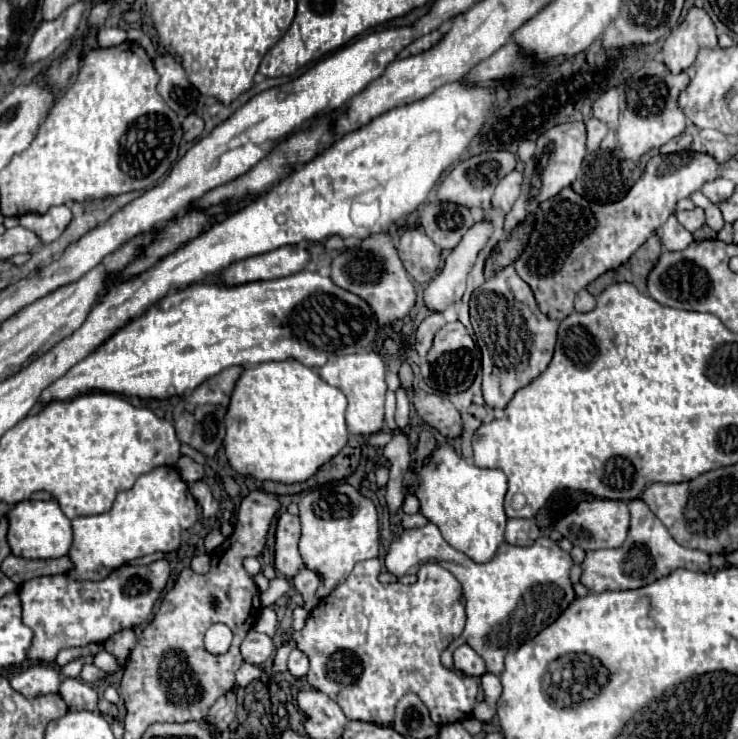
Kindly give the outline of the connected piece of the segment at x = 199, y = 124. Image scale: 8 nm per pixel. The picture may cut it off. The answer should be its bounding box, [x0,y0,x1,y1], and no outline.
[183,113,203,141]

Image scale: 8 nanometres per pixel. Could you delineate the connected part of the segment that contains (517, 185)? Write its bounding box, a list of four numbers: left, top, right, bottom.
[493,171,523,211]

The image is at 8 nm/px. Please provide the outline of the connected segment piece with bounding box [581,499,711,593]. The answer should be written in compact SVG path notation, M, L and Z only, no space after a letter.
M635 499L629 503L631 511L631 529L629 535L619 549L599 549L599 551L587 551L587 557L583 561L583 575L581 583L589 587L595 593L603 591L621 591L621 589L637 589L643 585L649 585L661 577L667 577L675 569L689 569L689 571L709 571L709 555L697 549L689 549L679 545L665 525L649 511L649 507Z

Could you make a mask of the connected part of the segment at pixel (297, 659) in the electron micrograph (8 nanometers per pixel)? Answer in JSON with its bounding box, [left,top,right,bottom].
[287,649,309,677]

